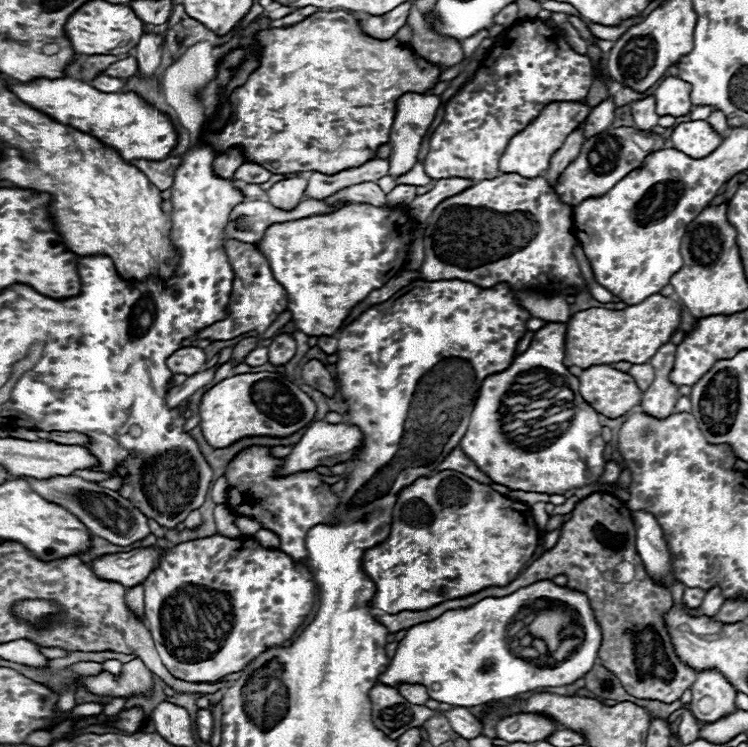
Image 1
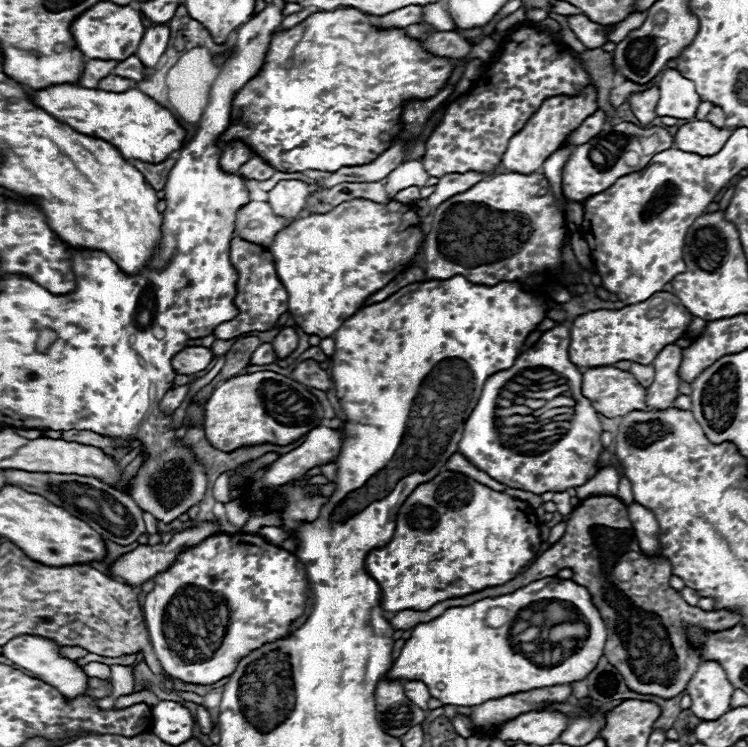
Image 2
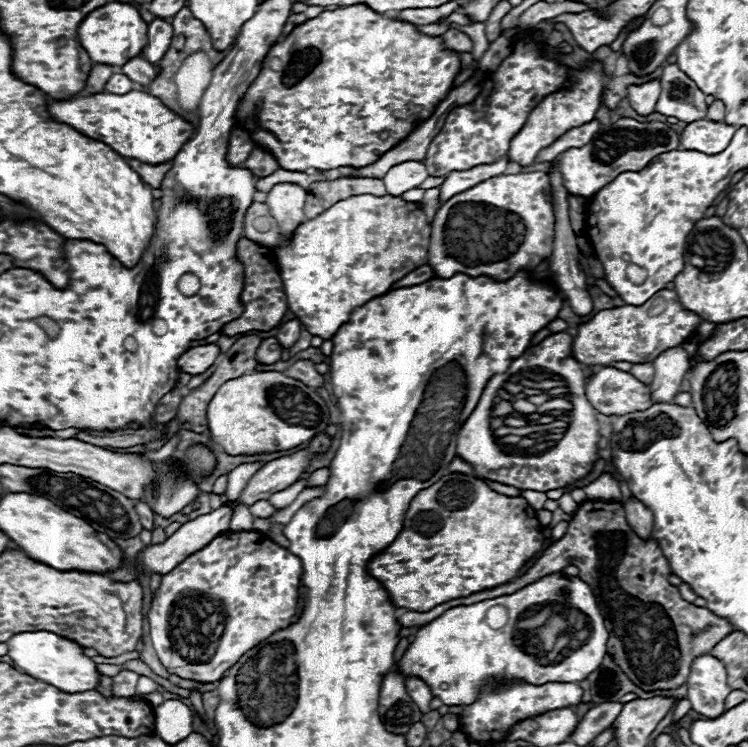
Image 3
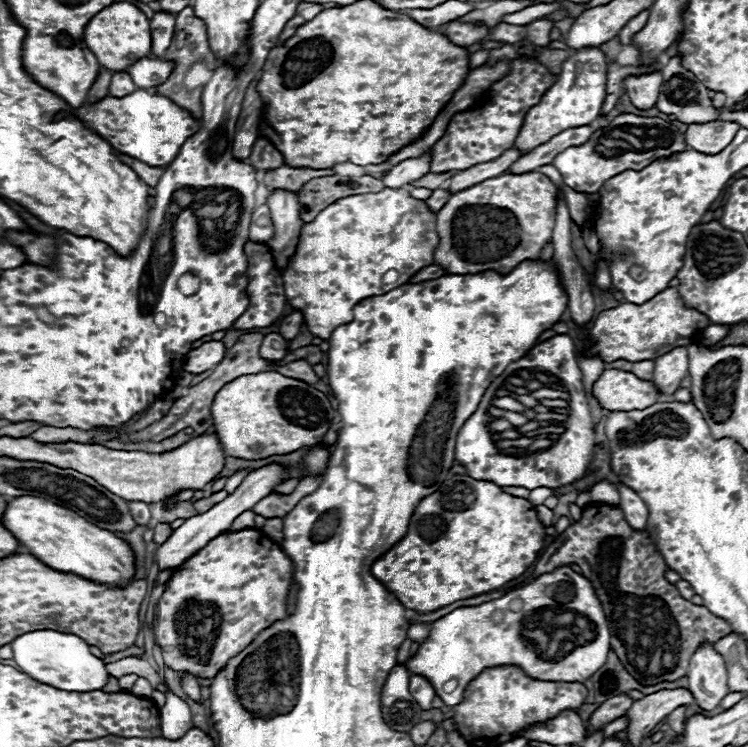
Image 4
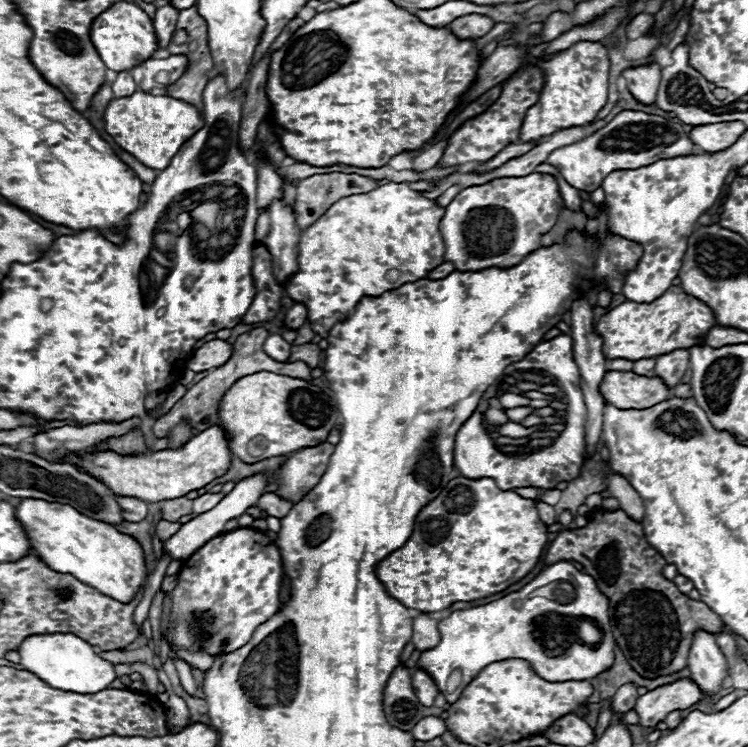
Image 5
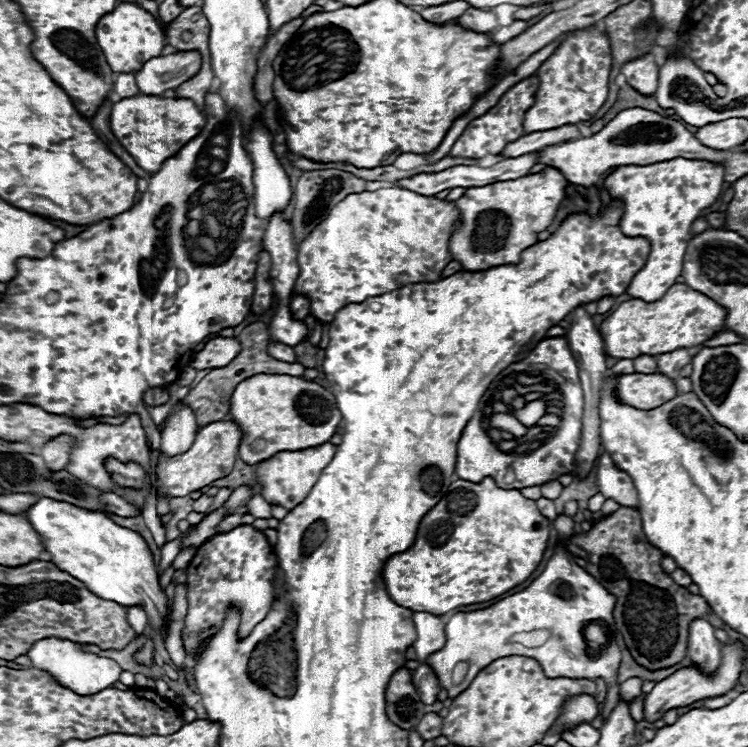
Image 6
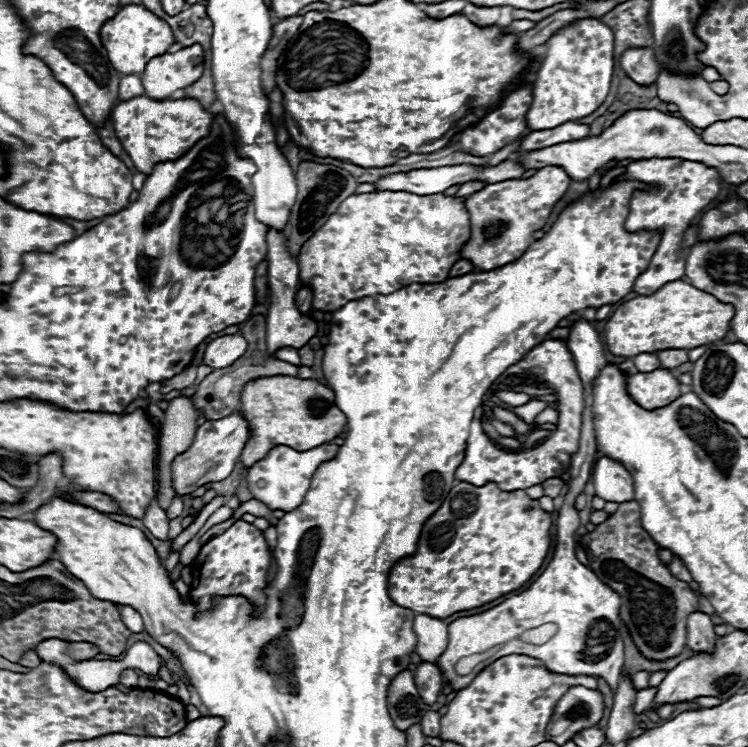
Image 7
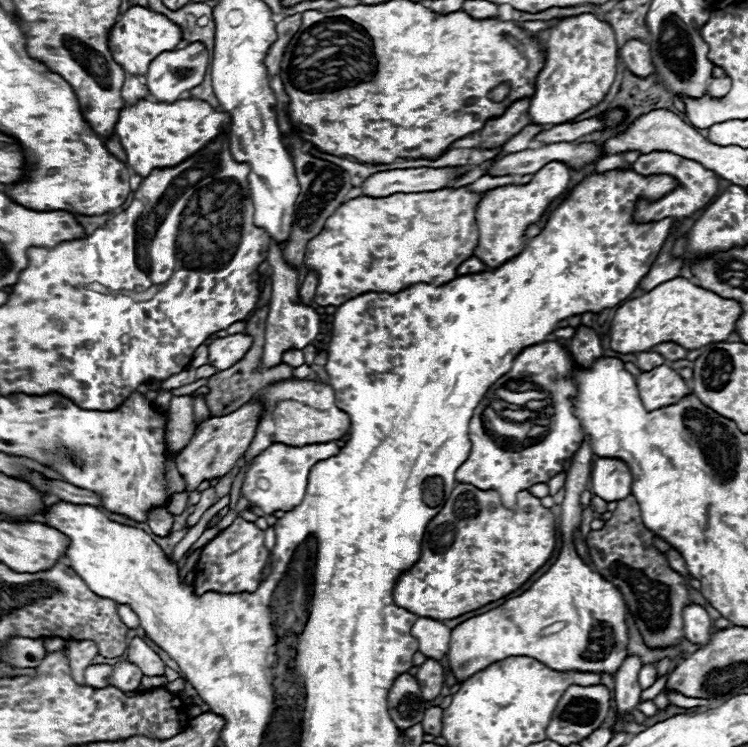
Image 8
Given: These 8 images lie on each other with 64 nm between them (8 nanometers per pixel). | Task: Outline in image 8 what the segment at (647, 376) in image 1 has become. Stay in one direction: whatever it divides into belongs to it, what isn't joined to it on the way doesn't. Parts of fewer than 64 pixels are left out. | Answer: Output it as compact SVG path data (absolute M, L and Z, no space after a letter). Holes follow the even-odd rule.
M640 352L636 356L636 366L642 370L642 372L648 372L648 370L654 370L658 366L664 364L664 358L658 354L658 352Z

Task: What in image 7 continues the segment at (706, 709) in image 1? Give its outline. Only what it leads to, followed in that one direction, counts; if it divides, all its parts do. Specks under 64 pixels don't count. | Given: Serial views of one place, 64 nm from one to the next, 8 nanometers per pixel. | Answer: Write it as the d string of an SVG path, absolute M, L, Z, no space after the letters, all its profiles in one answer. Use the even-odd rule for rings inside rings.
M694 612L688 616L686 624L686 644L694 654L712 654L716 648L714 622L704 612Z

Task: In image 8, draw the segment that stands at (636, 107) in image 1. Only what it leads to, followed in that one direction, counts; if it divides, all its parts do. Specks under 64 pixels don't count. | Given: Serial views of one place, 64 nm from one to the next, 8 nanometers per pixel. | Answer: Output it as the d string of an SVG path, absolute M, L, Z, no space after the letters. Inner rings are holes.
M628 40L620 48L620 58L624 60L626 68L638 78L648 78L650 74L654 74L654 64L650 58L650 46L640 42L640 40Z

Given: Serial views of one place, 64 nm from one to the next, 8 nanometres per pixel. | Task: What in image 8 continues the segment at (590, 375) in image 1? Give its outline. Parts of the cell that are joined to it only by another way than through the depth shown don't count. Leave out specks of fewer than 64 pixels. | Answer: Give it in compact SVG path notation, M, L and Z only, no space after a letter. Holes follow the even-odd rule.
M662 364L650 372L642 372L640 376L636 376L636 388L648 412L676 404L690 392L686 382L668 364Z

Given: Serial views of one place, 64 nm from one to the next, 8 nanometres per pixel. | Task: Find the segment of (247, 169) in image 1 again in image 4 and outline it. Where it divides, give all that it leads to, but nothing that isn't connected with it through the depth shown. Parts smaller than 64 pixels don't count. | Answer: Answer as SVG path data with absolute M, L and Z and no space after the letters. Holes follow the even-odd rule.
M258 138L252 148L252 154L248 158L248 164L252 168L256 168L258 172L268 172L268 170L280 168L284 164L284 160L282 160L280 152L266 138Z

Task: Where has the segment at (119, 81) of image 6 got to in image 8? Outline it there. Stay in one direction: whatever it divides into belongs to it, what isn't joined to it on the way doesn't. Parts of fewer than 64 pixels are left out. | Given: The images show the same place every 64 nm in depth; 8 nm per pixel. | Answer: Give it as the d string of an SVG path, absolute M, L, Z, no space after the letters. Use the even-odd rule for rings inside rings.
M128 76L122 86L122 98L126 104L134 104L140 98L148 98L148 88L140 82L140 76Z

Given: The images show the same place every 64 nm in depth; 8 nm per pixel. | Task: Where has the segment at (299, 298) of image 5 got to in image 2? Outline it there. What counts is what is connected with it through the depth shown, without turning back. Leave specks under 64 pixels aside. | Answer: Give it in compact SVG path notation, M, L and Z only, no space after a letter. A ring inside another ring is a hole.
M348 200L326 214L312 214L282 228L268 252L274 258L278 280L288 292L288 312L296 326L320 338L332 336L364 300L402 274L422 242L418 214L394 200L376 204Z

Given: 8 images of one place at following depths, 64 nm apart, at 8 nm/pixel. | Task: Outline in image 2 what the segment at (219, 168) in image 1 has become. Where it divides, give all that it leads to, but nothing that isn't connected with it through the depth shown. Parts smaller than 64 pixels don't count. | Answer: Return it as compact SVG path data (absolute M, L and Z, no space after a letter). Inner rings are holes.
M232 142L232 144L226 144L222 148L222 156L220 156L220 168L226 172L226 174L234 174L238 172L238 168L248 162L252 156L250 148L244 144L244 142Z

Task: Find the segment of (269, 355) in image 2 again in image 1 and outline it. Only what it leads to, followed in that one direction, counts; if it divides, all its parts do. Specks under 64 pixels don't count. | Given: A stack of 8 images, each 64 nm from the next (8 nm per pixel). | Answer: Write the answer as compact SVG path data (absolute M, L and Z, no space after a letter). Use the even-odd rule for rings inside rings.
M256 348L256 350L252 350L246 358L244 358L244 364L248 364L248 366L262 366L262 364L266 364L268 362L268 348Z

